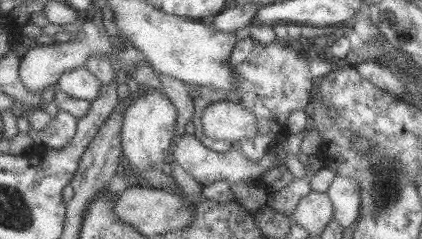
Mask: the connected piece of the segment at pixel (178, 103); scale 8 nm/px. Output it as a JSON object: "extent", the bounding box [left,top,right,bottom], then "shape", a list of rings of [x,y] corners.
{"extent":[154,71,195,169],"shape":[[[154,71],[154,74],[157,76],[157,79],[159,79],[165,96],[169,98],[169,102],[171,102],[176,109],[176,126],[173,130],[173,136],[171,136],[169,148],[167,148],[167,154],[165,154],[164,168],[166,169],[168,164],[174,161],[173,148],[171,148],[173,147],[173,141],[179,139],[179,135],[185,133],[185,123],[190,121],[195,103],[190,95],[191,87],[189,87],[188,84],[175,78],[170,78],[169,76],[163,76],[157,71]]]}

